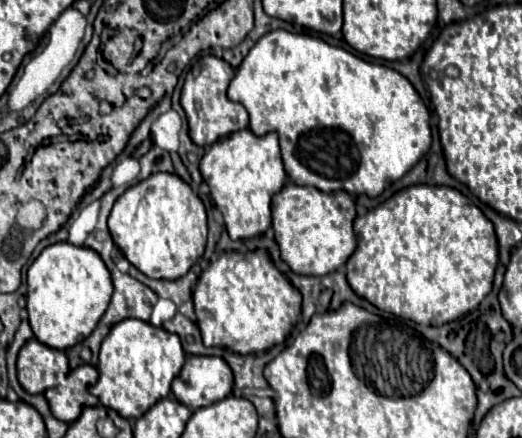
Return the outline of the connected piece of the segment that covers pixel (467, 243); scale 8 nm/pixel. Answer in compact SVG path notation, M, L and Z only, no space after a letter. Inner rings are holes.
M412 185L412 187L406 187L406 189L398 191L394 197L390 197L386 203L378 205L376 209L368 211L362 217L356 217L356 221L354 221L354 233L356 233L356 239L358 239L358 247L356 247L354 255L348 259L348 263L346 263L348 283L352 285L352 289L354 289L354 293L358 297L364 297L366 301L370 301L372 305L376 305L378 309L394 313L396 317L410 319L410 321L414 321L418 325L440 327L444 323L450 323L450 321L458 319L460 315L470 313L472 309L476 309L480 305L480 301L492 289L492 279L494 279L494 271L496 271L496 265L498 265L498 243L496 243L494 227L492 227L492 223L482 215L482 211L468 197L464 197L460 191L456 191L452 187L432 187L432 185Z

